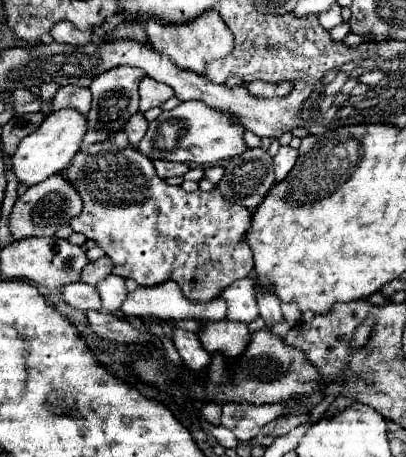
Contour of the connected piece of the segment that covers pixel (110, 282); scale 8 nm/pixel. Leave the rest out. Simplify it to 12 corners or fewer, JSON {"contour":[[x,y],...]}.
{"contour":[[106,276],[96,290],[106,312],[120,310],[126,300],[124,278]]}

